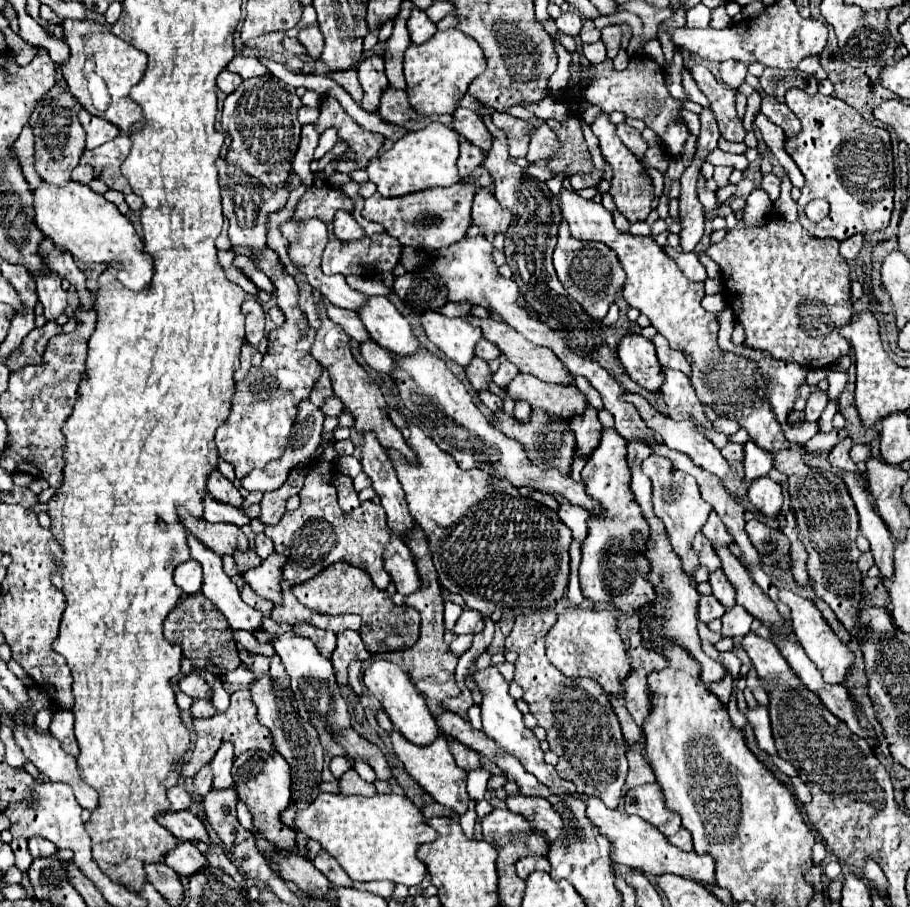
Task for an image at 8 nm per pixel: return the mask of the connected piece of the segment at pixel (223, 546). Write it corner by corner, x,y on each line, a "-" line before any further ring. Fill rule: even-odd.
177,506
177,516
179,516
179,522
195,538
199,538
205,546
209,546
219,556
233,554
235,550
243,550
245,552
247,546
249,546
247,536
241,532
241,528
237,528
237,526
233,526
229,522
219,522
219,524
205,522
203,518
191,516
183,506

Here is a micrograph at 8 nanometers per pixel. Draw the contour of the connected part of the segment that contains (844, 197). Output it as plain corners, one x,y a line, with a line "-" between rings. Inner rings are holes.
791,88
785,92
785,104
801,122
801,132
795,138
786,140
783,130
761,112
755,124
765,144
787,170
791,184
803,188
807,180
797,200
801,226
819,238
837,238
839,242
857,232
885,230
893,210
893,154
889,132
869,124
855,108
835,96
823,96
819,92
811,96
799,88
-
777,139
784,141
783,146
777,146
-
815,198
825,198
831,204
829,218
821,222
811,222
805,214
805,206

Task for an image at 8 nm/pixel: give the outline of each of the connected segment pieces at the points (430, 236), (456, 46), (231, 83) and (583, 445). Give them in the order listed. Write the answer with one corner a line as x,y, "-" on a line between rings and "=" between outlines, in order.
477,166
473,174
457,182
449,188
427,188
415,194
405,194
397,198
385,198
381,194
373,194
371,198
365,200
363,208
363,218
371,222
383,224
385,232
401,242
401,246
411,246
411,248
445,248
451,246
453,242
459,242
461,238
467,236
467,230
471,226
471,202
477,194
477,190
487,188
493,190
493,176
485,166
=
437,30
433,38
423,44
411,44
405,52
405,80
411,106
431,116
435,112
453,112
459,106
459,98
467,92
467,86
485,70
485,54
479,44
465,36
461,30
=
223,70
219,76
217,76
217,86
219,90
223,90
225,94
231,94
233,90
237,90
241,86
243,78
239,74
233,74
229,70
=
587,404
585,414
569,418
569,430
577,440
577,454
589,456
597,448
597,438
601,438
601,422
597,418
597,410

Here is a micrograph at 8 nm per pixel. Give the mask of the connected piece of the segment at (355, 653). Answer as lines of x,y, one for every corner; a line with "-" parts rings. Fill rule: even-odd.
347,630
347,632
337,634
337,648
335,648
333,656
331,656
337,684
347,684
347,668
349,668
349,664
355,662
355,660
365,660
365,658
371,658
371,654
363,646
363,640
361,640
359,632

